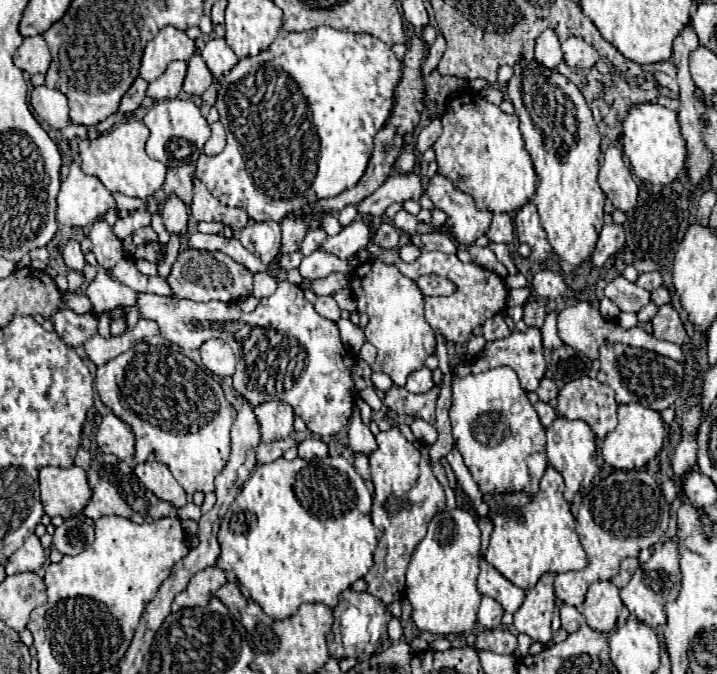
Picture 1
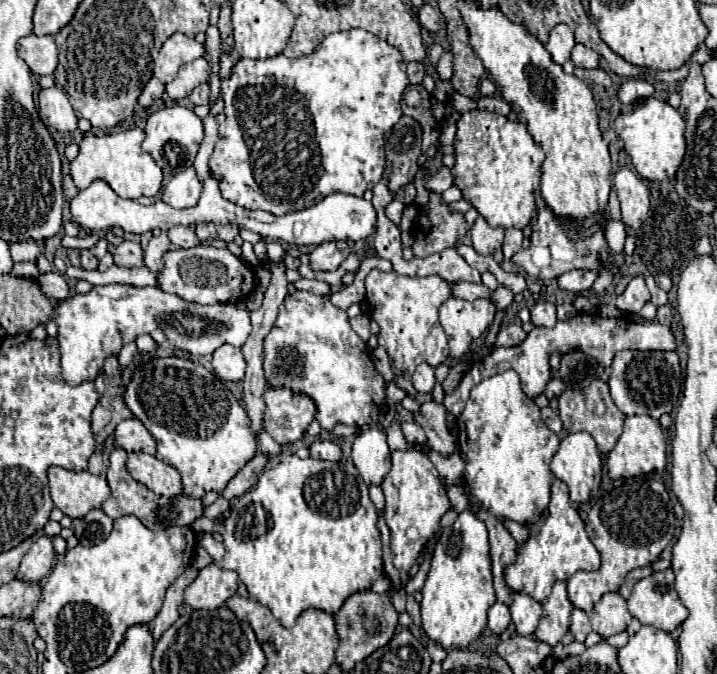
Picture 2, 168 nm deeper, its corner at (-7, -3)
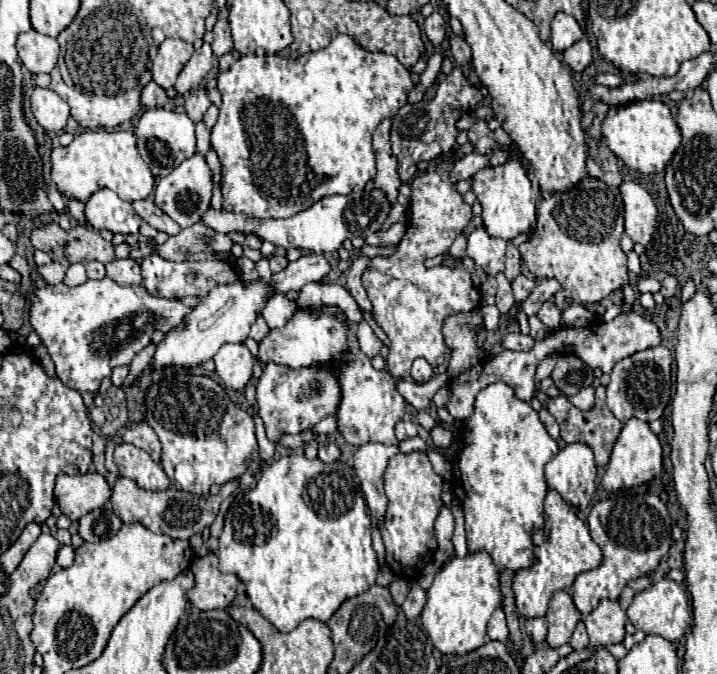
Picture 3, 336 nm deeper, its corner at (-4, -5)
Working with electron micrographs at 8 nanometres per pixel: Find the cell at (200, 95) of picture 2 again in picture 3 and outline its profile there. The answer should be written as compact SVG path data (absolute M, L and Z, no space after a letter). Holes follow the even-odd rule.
M195 89L185 95L185 109L187 109L187 115L193 123L201 121L201 117L209 109L209 105L211 105L211 101L203 89Z

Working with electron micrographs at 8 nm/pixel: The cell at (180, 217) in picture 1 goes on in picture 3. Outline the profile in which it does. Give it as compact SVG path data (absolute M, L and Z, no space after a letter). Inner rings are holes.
M195 153L191 159L183 161L179 167L175 167L167 177L161 177L155 187L155 203L163 213L167 213L173 221L177 221L181 227L191 227L201 219L201 213L209 207L211 201L211 171L205 163L205 159Z

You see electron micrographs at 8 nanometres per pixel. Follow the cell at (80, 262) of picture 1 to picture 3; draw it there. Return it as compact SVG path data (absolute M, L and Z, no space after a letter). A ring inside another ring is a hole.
M89 261L85 265L85 269L87 269L87 277L89 279L101 279L101 277L105 277L105 265L99 263L99 261Z

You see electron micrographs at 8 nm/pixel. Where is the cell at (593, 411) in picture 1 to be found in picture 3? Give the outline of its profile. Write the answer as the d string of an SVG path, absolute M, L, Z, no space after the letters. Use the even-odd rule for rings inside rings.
M599 385L595 389L595 407L591 411L579 411L565 397L549 399L547 409L557 419L559 427L561 427L561 439L565 443L575 443L575 441L587 443L593 449L593 453L595 453L597 465L607 465L609 455L611 455L611 449L613 449L613 445L615 445L615 441L619 437L619 431L621 431L621 423L615 419L615 415L609 411L607 403L605 403L605 387L603 385Z

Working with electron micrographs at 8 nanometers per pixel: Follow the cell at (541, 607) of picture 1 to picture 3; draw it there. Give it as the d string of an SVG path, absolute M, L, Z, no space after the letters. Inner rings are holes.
M555 591L551 601L549 601L549 611L547 611L547 623L549 623L549 633L547 633L547 643L549 647L557 649L565 645L579 621L579 611L573 605L573 599L567 591Z

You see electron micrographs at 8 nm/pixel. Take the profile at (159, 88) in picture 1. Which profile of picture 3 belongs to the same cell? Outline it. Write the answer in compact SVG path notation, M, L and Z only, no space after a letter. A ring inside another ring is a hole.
M203 43L203 47L193 53L193 57L187 61L183 71L179 73L179 77L175 81L175 91L179 95L185 95L185 93L197 89L203 83L205 75L209 73L211 65L213 65L211 47L207 43Z

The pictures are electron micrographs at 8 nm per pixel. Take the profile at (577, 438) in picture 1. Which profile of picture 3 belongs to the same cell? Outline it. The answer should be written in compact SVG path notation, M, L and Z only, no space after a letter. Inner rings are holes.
M585 443L563 447L547 465L545 479L549 489L557 489L573 507L587 507L595 493L597 465L593 451Z

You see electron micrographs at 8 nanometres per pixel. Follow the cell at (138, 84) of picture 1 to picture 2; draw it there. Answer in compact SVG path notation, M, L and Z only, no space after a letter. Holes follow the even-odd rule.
M152 77L150 81L148 81L148 85L142 89L142 95L140 95L140 99L138 99L138 105L140 107L150 107L156 99L160 99L162 97L162 93L164 93L164 85L156 79L156 77Z

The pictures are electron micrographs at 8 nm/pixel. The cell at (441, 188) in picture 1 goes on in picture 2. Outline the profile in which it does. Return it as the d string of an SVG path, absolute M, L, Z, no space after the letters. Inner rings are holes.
M478 217L470 229L470 241L480 255L494 255L504 243L504 229L492 229L484 217Z

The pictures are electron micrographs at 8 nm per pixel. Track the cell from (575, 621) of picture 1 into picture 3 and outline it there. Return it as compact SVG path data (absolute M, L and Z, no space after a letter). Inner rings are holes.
M579 621L577 623L577 627L575 627L575 631L573 631L573 635L571 635L571 647L575 649L575 651L581 651L587 643L589 643L589 637L587 637L587 631L585 631L585 625L583 625L583 621Z

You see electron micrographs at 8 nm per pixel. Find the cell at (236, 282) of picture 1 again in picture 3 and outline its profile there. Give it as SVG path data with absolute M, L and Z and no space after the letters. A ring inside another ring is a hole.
M149 255L141 261L141 271L143 271L143 285L149 289L149 293L157 297L167 297L167 299L183 299L183 297L205 297L213 287L219 285L231 285L239 281L237 271L221 259L201 259L201 261L167 261L159 255Z

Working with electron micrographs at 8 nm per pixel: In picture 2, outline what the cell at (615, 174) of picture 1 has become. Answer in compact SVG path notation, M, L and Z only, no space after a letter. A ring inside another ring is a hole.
M628 167L614 175L614 187L622 205L622 221L630 229L640 229L650 213L650 191L642 179Z

